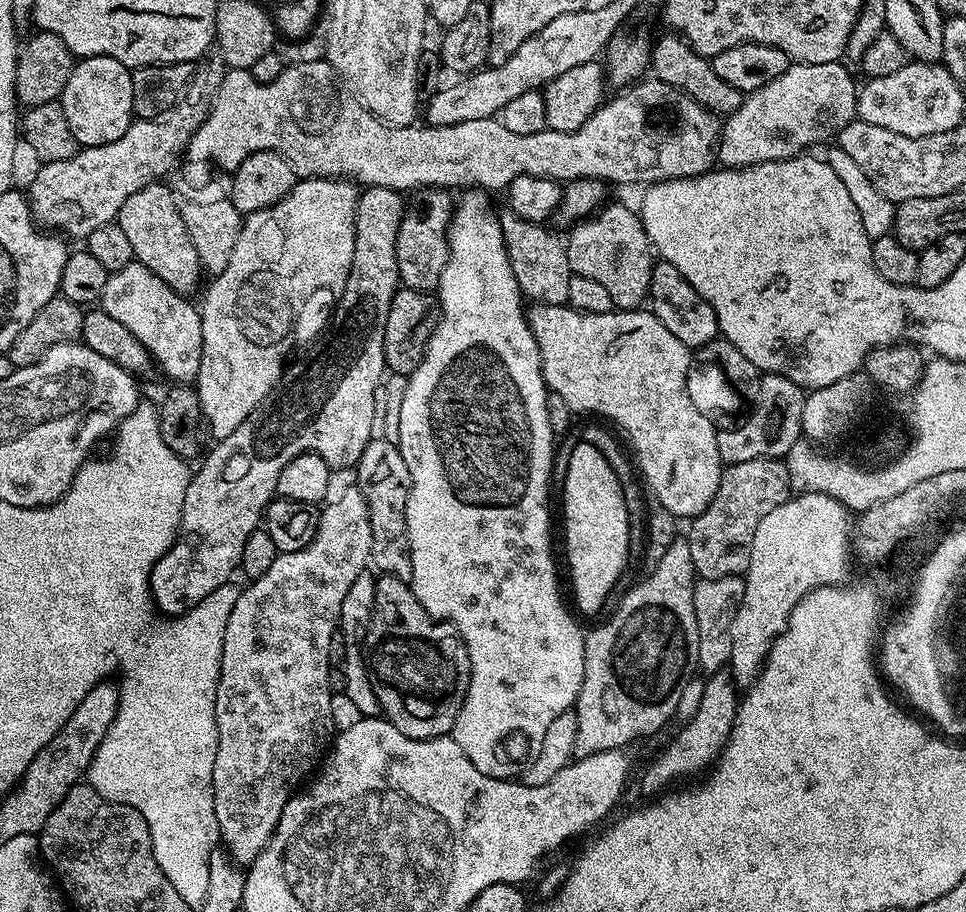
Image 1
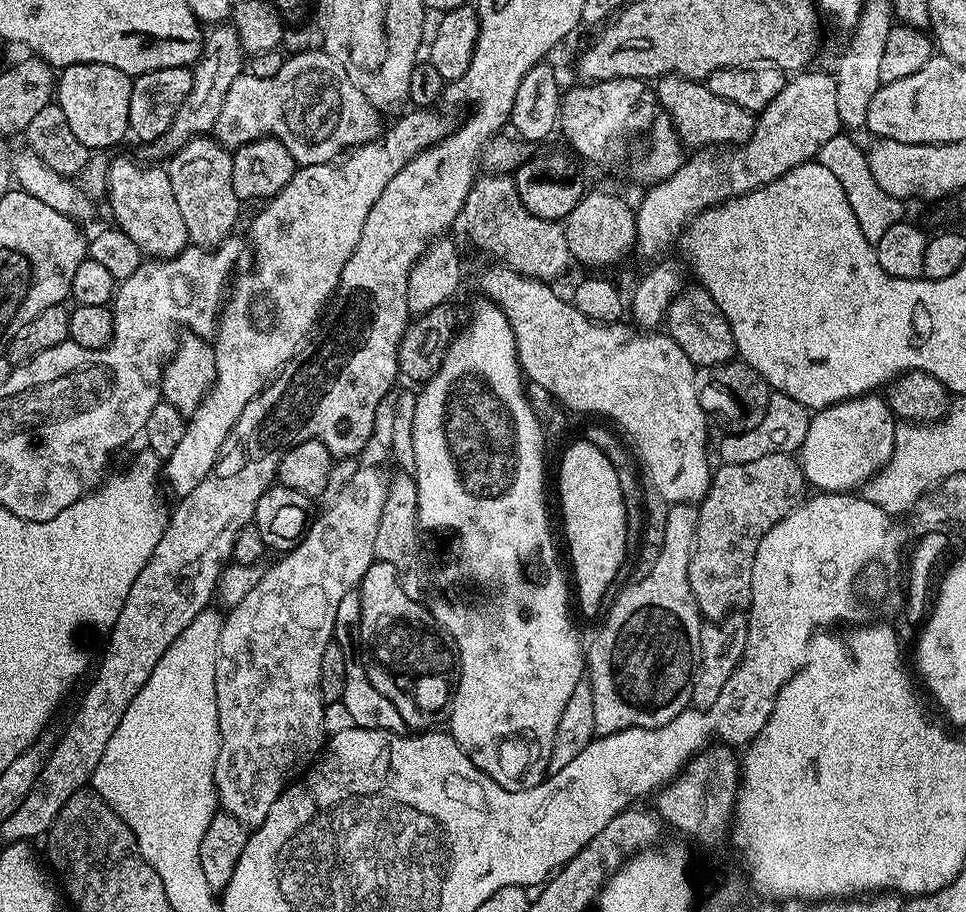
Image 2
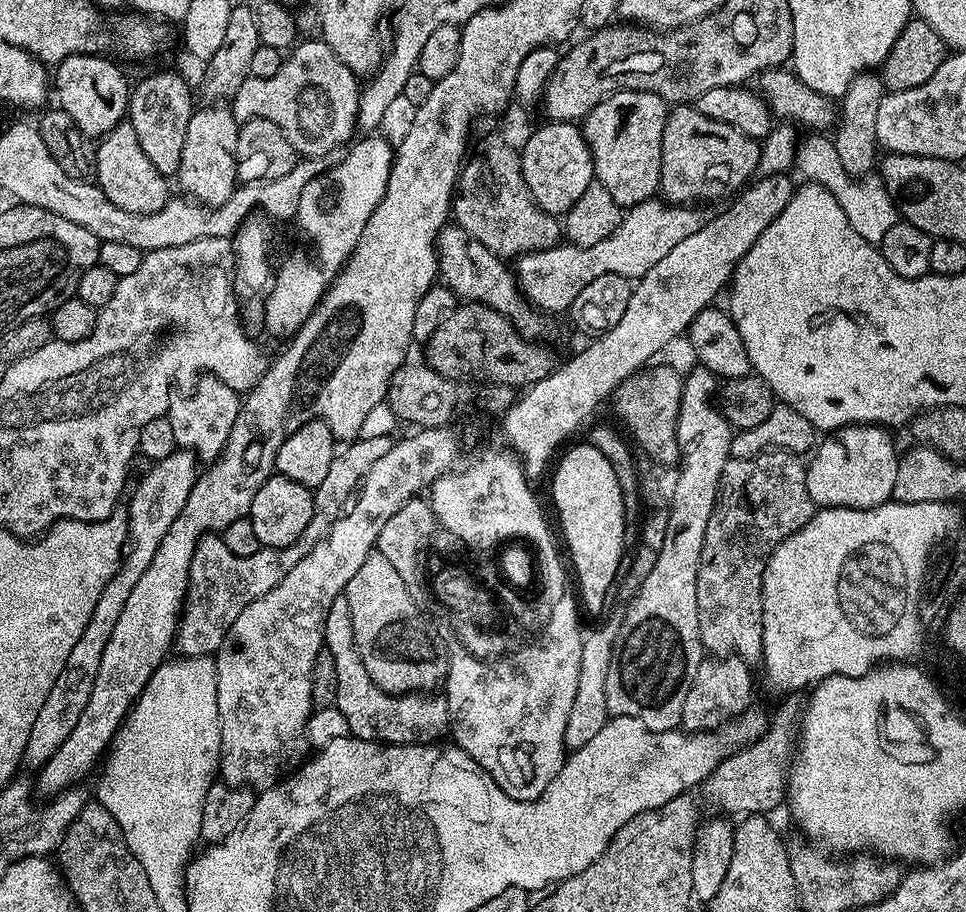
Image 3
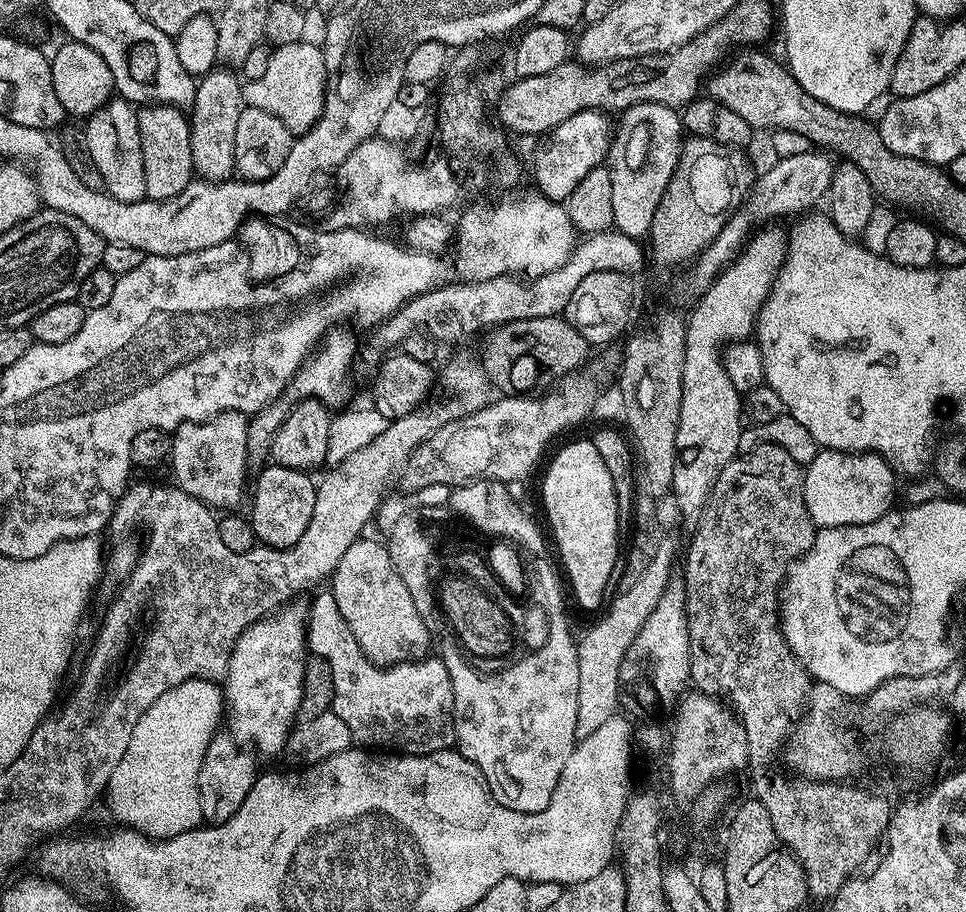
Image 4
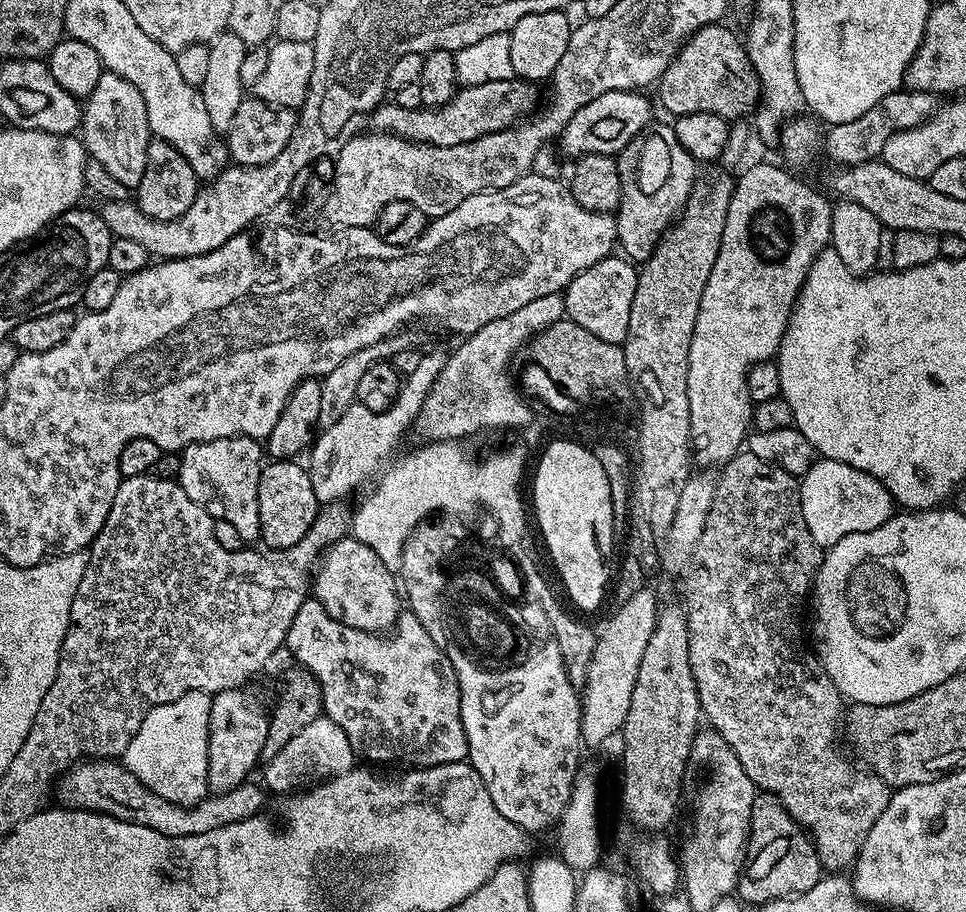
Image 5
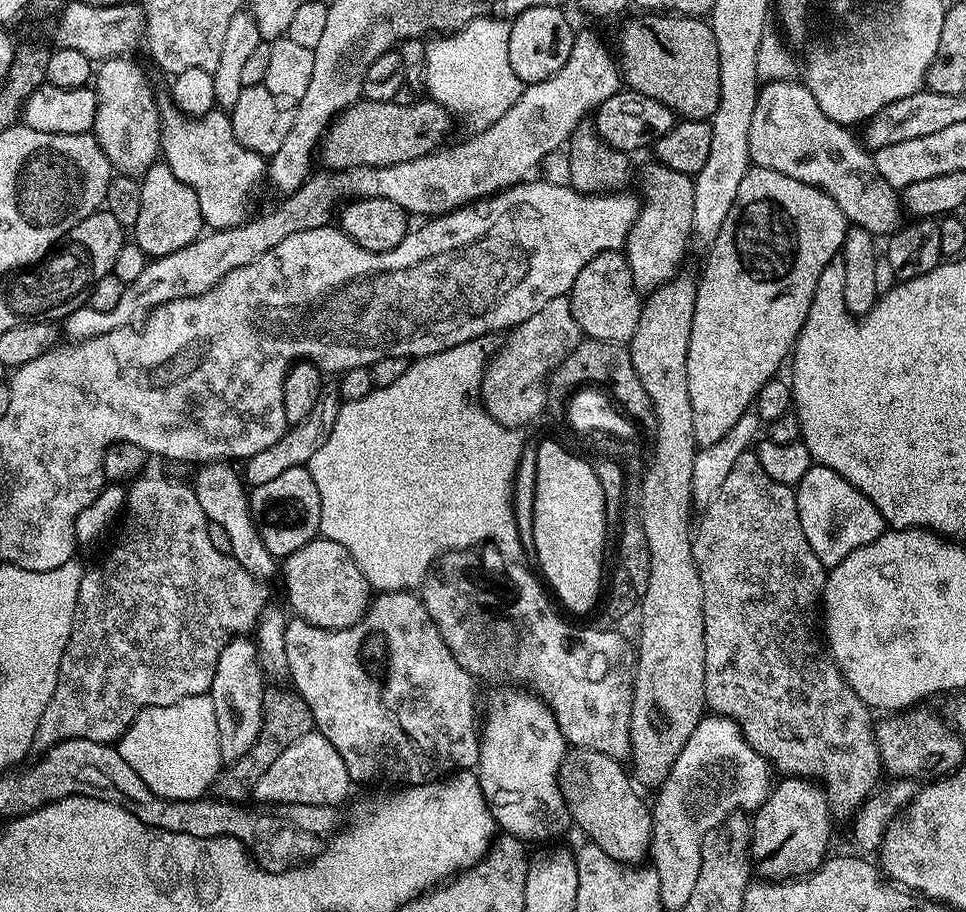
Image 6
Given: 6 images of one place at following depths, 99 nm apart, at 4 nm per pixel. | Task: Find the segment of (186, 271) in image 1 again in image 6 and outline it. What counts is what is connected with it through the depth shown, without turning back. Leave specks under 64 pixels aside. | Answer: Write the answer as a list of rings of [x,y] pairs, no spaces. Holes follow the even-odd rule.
[[[127,55],[113,56],[94,72],[96,117],[92,132],[117,173],[139,177],[157,163],[160,150],[160,109],[148,76]]]

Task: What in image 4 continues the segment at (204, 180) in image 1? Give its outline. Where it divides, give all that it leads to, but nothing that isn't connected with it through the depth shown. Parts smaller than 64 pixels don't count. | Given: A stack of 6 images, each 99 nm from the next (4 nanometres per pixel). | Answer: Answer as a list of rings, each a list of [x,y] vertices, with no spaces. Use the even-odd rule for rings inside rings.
[[[217,66],[199,77],[196,97],[190,109],[192,167],[197,177],[213,182],[227,180],[233,175],[236,167],[234,137],[238,131],[238,114],[245,107],[241,77],[235,71],[232,73],[227,70],[232,71],[227,67]]]

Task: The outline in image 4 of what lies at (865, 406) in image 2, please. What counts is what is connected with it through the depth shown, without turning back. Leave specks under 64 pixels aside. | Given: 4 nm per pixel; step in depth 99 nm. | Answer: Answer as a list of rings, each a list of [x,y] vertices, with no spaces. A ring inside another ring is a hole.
[[[817,451],[804,468],[806,510],[817,529],[874,522],[893,511],[897,473],[874,452]]]

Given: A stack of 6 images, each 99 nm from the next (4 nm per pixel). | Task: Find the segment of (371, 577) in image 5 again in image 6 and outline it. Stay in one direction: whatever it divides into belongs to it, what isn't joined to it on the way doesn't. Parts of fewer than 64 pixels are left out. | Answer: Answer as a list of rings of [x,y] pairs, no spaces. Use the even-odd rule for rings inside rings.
[[[317,538],[306,546],[283,557],[284,588],[288,591],[288,604],[297,617],[319,628],[349,628],[361,620],[370,603],[370,585],[354,558],[333,540]]]

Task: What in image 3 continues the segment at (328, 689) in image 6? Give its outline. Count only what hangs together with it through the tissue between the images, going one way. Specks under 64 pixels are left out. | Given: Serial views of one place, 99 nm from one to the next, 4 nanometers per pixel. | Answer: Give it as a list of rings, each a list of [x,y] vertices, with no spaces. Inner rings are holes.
[[[343,595],[334,598],[334,602],[326,614],[324,647],[328,648],[334,657],[334,667],[338,674],[338,698],[334,707],[342,710],[342,715],[346,717],[346,726],[351,735],[357,736],[359,740],[377,740],[379,744],[434,744],[445,739],[450,728],[447,695],[405,694],[394,696],[391,692],[383,692],[372,681],[370,674],[366,674],[366,666],[362,666],[362,658],[354,642],[354,626],[350,622],[350,606]]]

